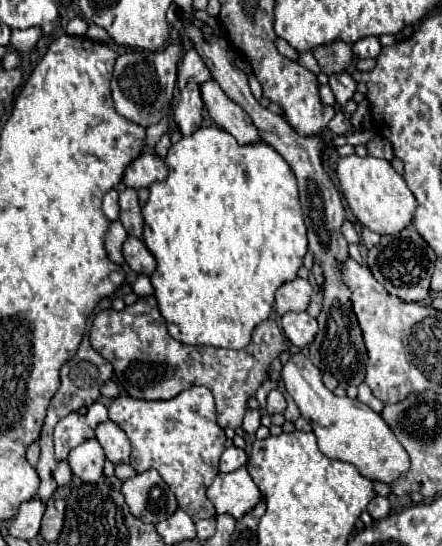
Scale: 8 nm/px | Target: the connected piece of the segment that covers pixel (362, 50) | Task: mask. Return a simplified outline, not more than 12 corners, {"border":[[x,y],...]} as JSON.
{"border":[[377,36],[353,44],[359,58],[377,58],[381,44]]}

